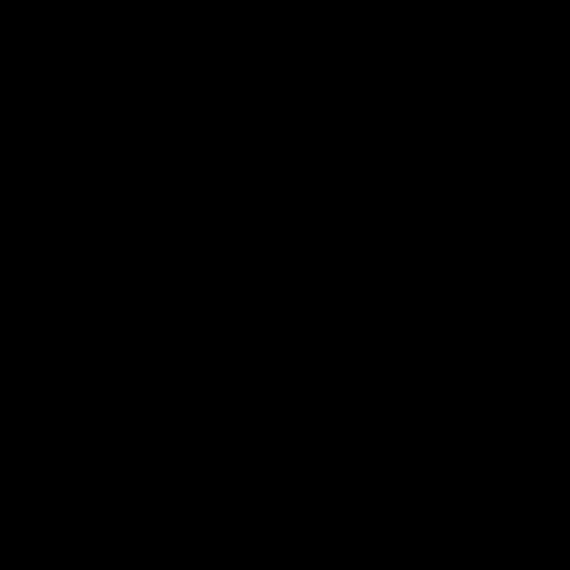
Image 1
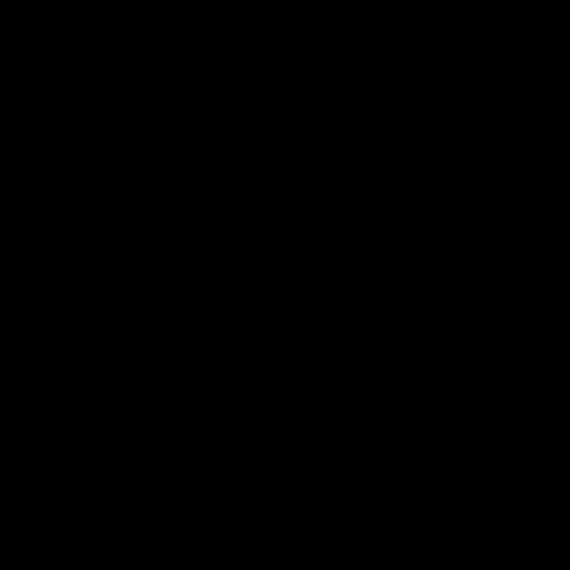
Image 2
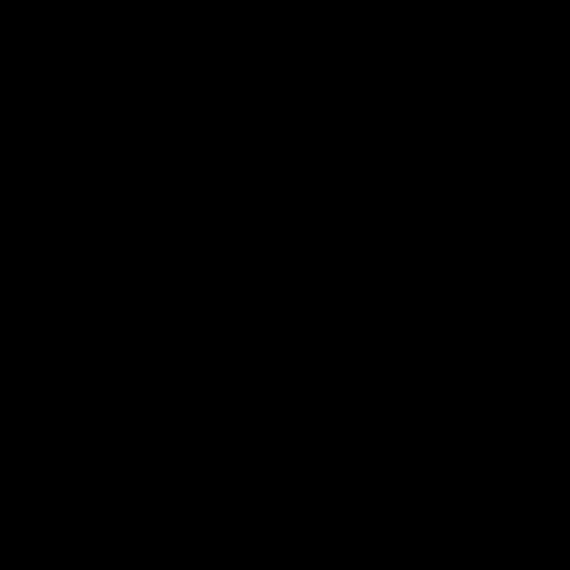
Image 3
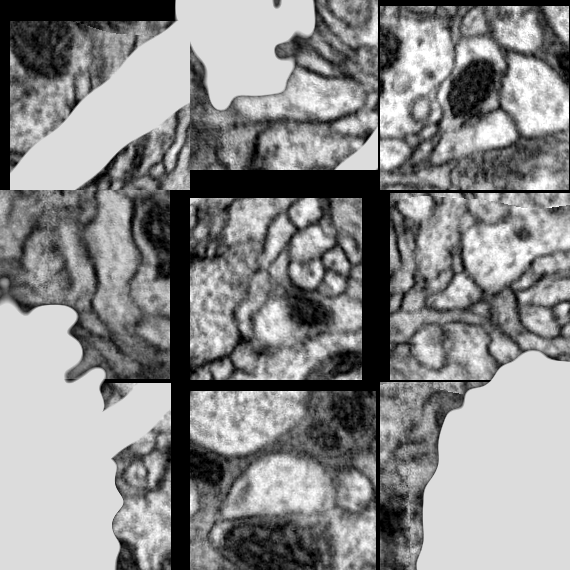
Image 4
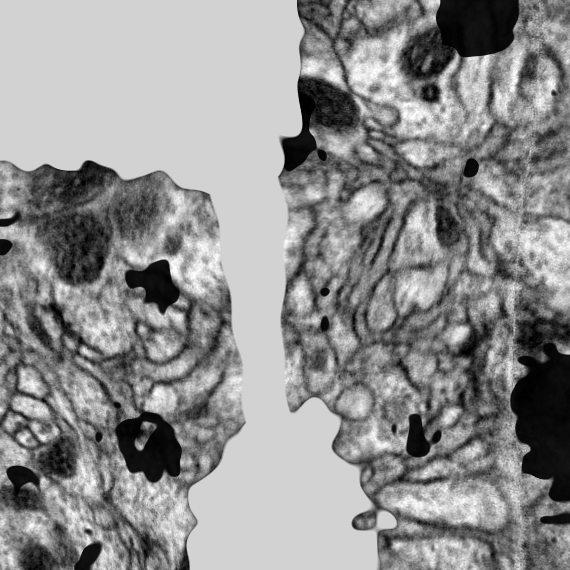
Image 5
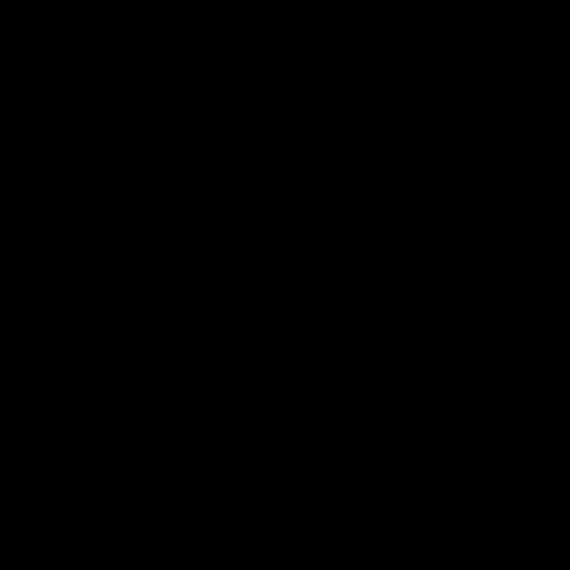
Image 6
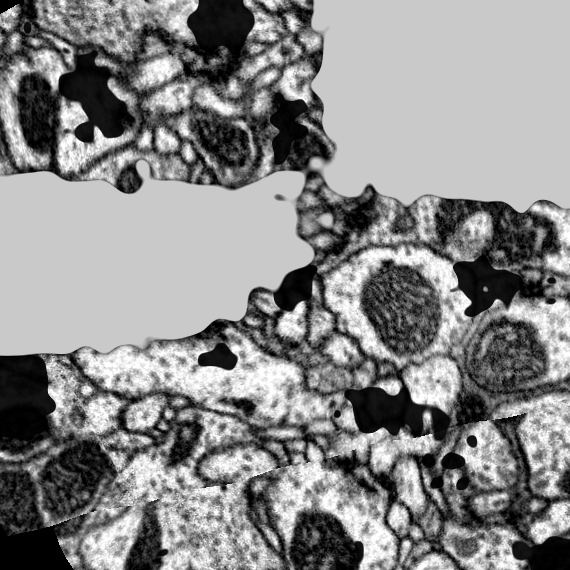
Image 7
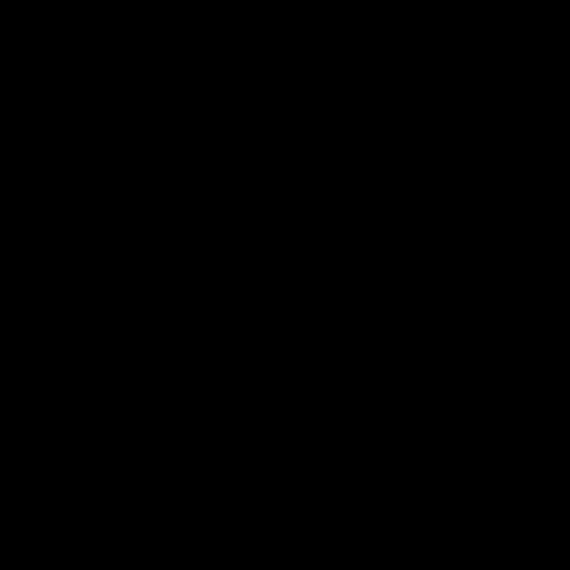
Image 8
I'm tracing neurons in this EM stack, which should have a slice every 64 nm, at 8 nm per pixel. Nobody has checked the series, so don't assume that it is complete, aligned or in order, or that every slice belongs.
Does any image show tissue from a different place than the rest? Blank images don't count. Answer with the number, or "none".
none

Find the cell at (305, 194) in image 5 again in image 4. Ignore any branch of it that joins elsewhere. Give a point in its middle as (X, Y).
(485, 206)

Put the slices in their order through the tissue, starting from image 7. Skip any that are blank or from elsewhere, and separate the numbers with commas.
7, 5, 4

